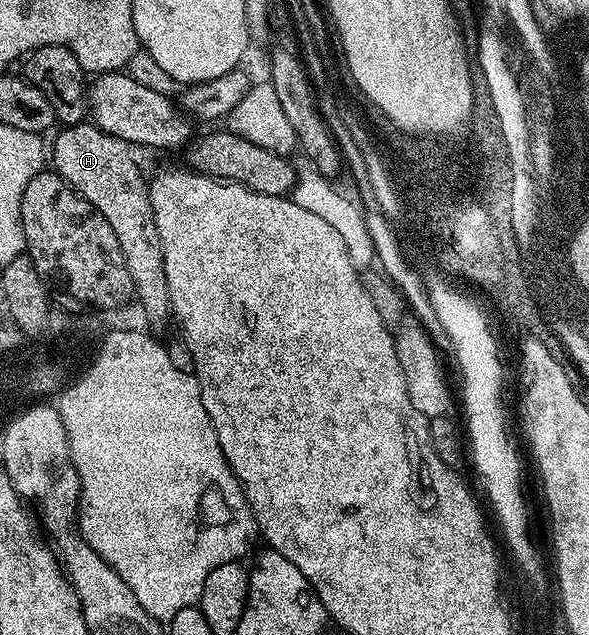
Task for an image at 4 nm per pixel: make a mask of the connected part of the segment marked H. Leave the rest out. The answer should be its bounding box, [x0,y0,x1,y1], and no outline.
[50,121,170,332]

